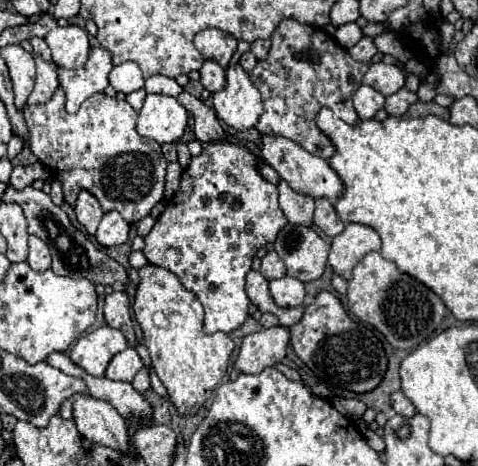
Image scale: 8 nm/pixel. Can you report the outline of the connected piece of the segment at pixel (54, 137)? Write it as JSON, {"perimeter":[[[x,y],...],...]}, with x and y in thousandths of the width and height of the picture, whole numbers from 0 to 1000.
{"perimeter":[[[119,187],[119,195],[111,200],[111,208],[98,221],[52,225],[48,251],[61,273],[56,315],[128,388],[140,440],[153,444],[169,406],[178,406],[207,427],[207,440],[215,453],[249,453],[266,479],[287,479],[291,470],[312,461],[320,440],[333,436],[341,423],[349,345],[337,328],[333,307],[324,307],[316,298],[299,298],[287,285],[287,277],[282,277],[287,238],[262,212],[228,208],[220,200],[199,200],[165,230],[161,242],[144,247],[136,238],[132,208],[136,208],[132,191]]]}

